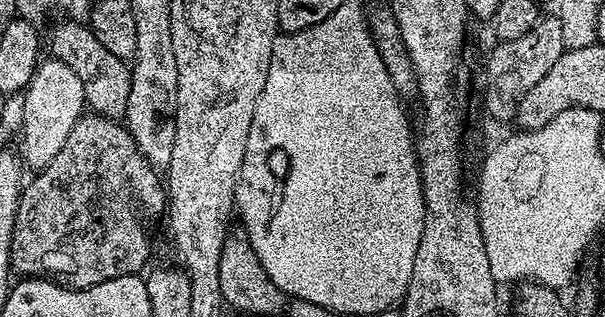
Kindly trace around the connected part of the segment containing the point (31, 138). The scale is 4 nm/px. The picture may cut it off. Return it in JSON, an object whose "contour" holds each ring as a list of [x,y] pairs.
{"contour":[[[47,58],[35,69],[33,78],[28,82],[21,93],[23,99],[23,152],[21,160],[32,173],[38,174],[57,158],[61,146],[65,146],[65,138],[69,138],[69,130],[85,112],[85,90],[81,90],[81,82],[65,62],[54,58]]]}

